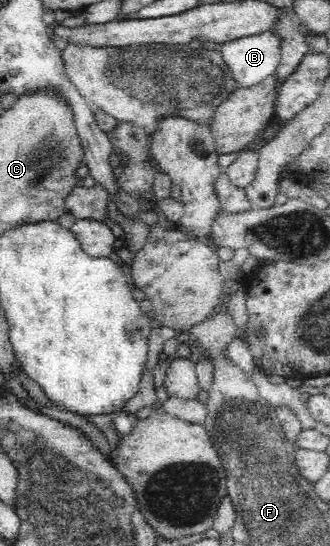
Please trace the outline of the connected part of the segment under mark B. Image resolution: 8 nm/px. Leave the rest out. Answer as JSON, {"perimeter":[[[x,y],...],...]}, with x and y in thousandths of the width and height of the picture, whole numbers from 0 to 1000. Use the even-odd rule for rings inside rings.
{"perimeter":[[[821,55],[788,59],[773,66],[745,66],[718,73],[673,79],[670,104],[682,126],[697,130],[697,148],[712,148],[721,161],[773,158],[812,139],[836,136],[836,125],[852,114],[852,90],[845,68]]]}

